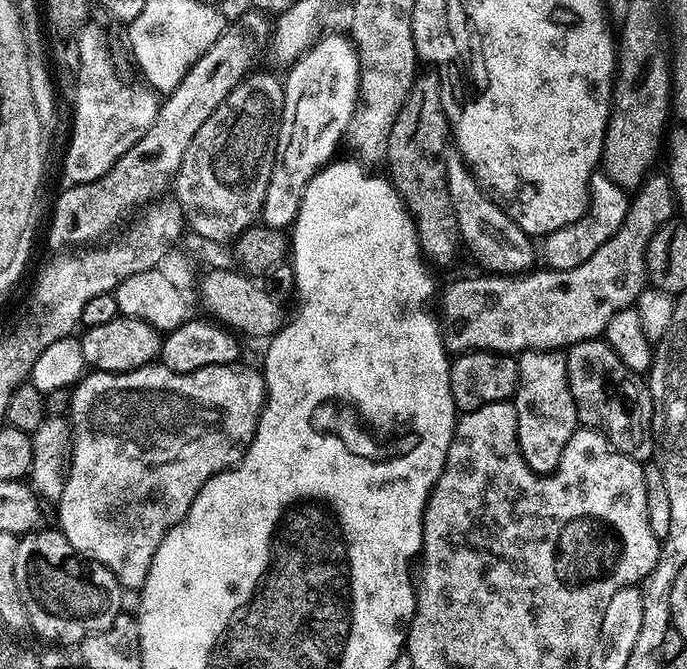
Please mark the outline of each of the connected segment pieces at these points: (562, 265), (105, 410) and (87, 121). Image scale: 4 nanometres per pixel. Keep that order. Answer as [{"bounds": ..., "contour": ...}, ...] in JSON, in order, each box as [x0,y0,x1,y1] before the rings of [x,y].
[{"bounds":[544,171,630,272],"contour":[[[603,171],[592,173],[592,179],[588,181],[587,191],[590,199],[586,205],[586,211],[582,218],[578,218],[573,224],[563,224],[558,230],[547,233],[544,240],[544,260],[549,269],[565,272],[574,266],[582,266],[598,246],[605,244],[610,237],[622,226],[630,207],[630,196],[625,189],[616,185]]]},{"bounds":[58,362,266,589],"contour":[[[159,362],[144,364],[129,372],[97,372],[89,371],[75,385],[72,396],[72,418],[70,417],[70,459],[66,464],[66,475],[61,500],[58,503],[60,509],[59,531],[74,546],[74,550],[89,560],[97,560],[102,566],[106,566],[116,576],[116,581],[121,589],[143,589],[148,578],[148,571],[152,565],[156,551],[164,536],[172,529],[179,527],[188,517],[188,512],[195,502],[195,498],[206,486],[208,480],[214,478],[220,472],[227,472],[235,468],[244,457],[244,452],[252,443],[252,435],[256,432],[256,423],[260,421],[260,409],[263,408],[266,399],[266,385],[264,377],[259,371],[252,368],[240,368],[231,364],[222,366],[208,366],[202,370],[196,370],[190,374],[178,374]]]},{"bounds":[64,22,161,185],"contour":[[[94,22],[77,31],[79,71],[76,79],[76,117],[72,120],[72,141],[64,156],[64,176],[69,185],[101,180],[160,117],[161,97],[147,83],[131,84],[120,76],[120,64],[108,49],[108,36]]]}]

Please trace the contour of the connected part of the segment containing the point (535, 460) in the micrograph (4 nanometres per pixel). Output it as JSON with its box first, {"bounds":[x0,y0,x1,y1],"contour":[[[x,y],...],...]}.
{"bounds":[512,349,580,475],"contour":[[[528,349],[519,353],[517,364],[520,378],[512,400],[516,414],[515,443],[532,472],[551,475],[566,442],[580,426],[580,406],[569,386],[567,353],[559,349]]]}

